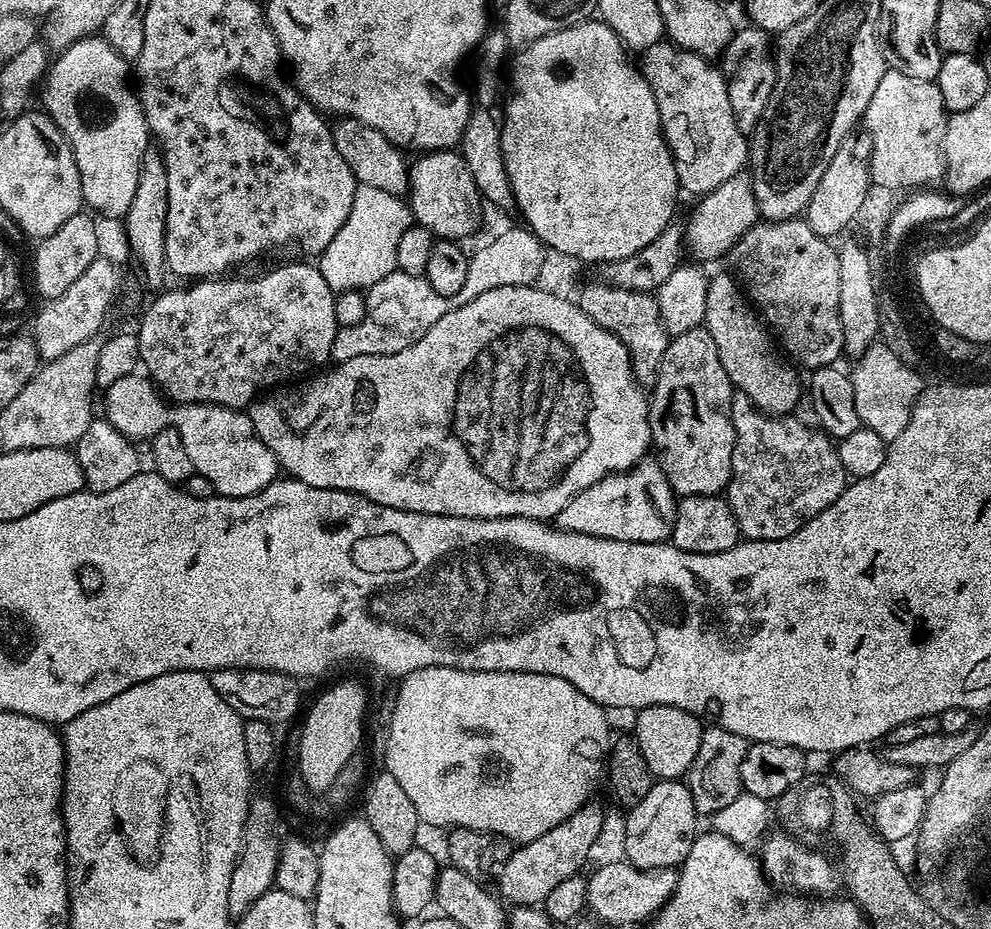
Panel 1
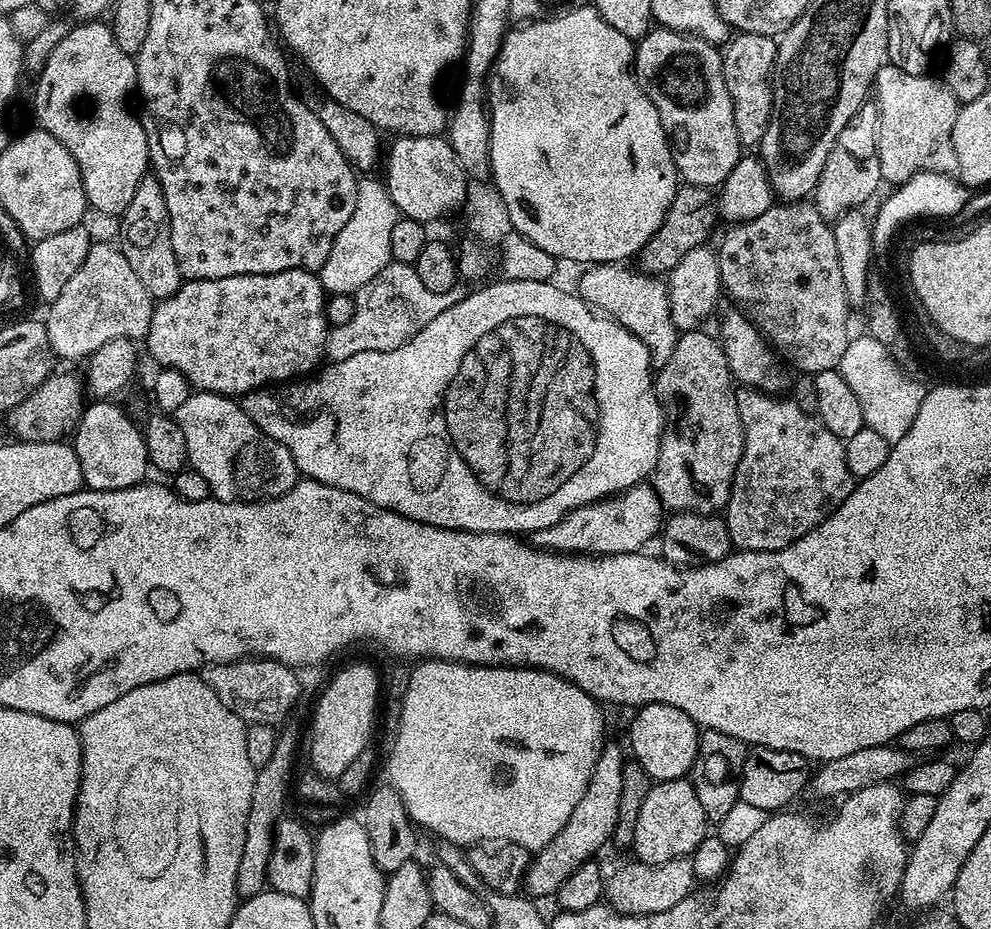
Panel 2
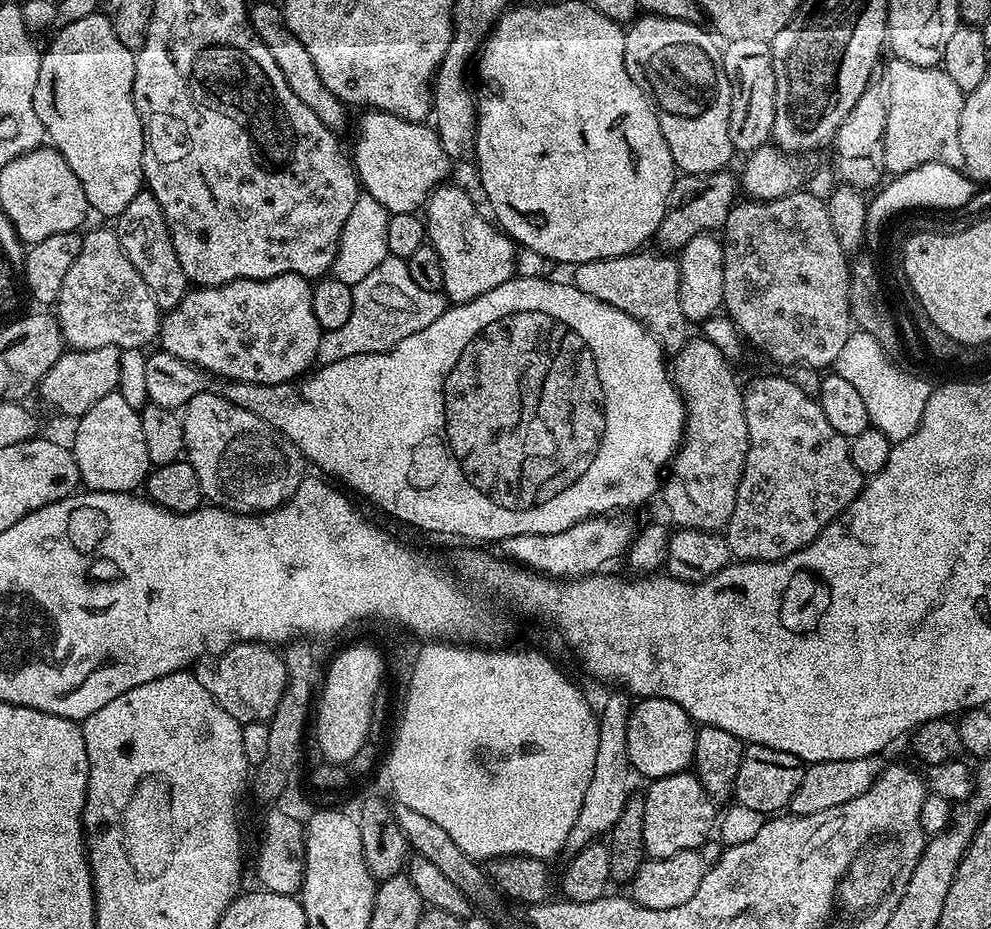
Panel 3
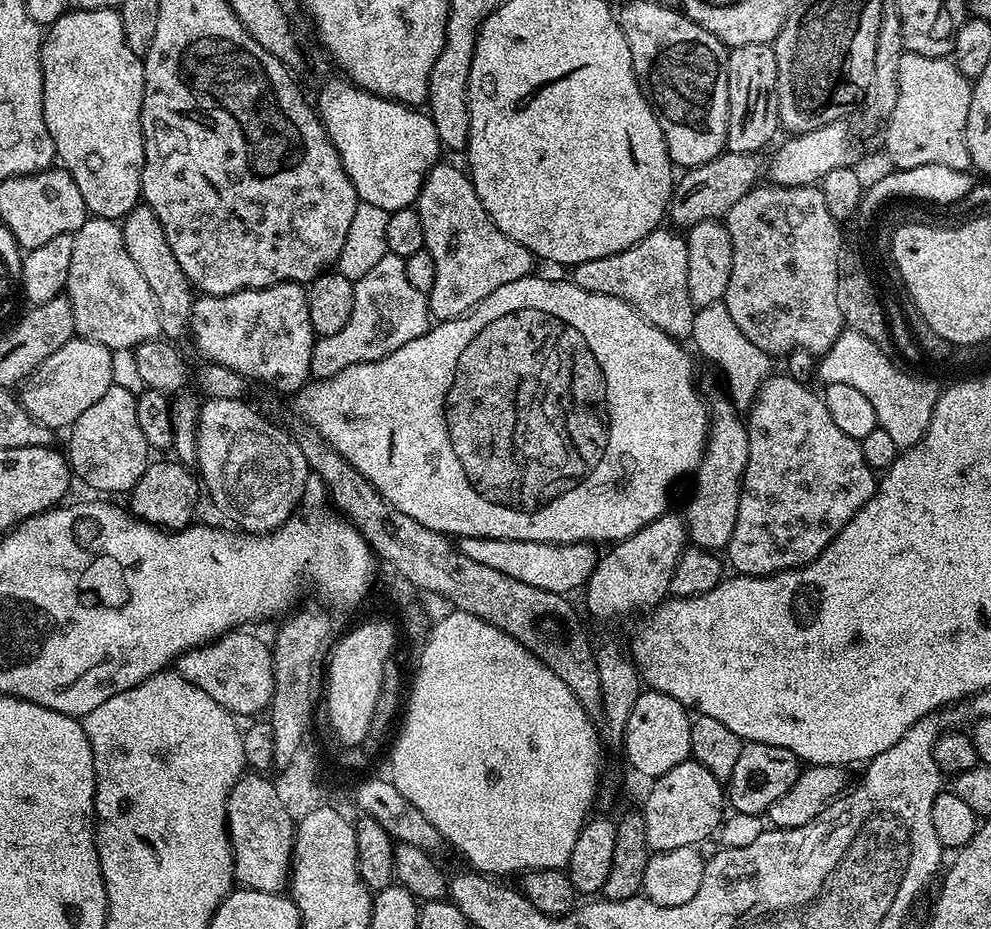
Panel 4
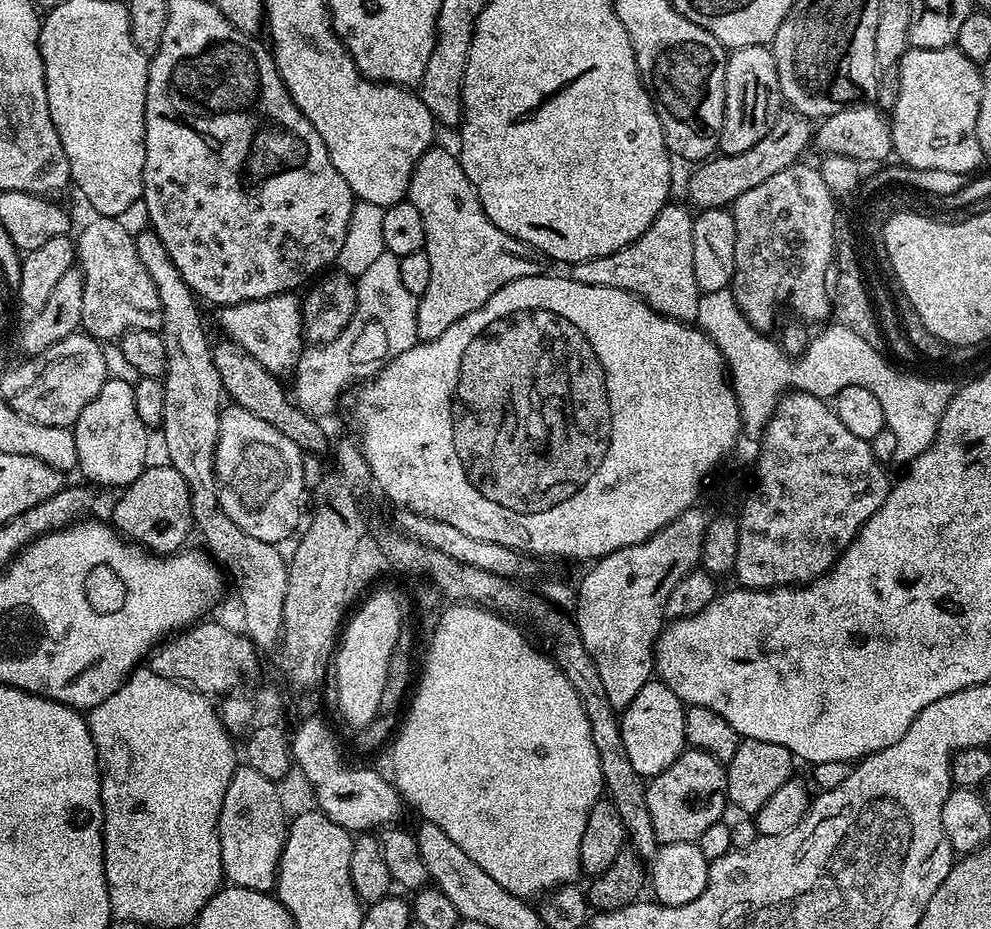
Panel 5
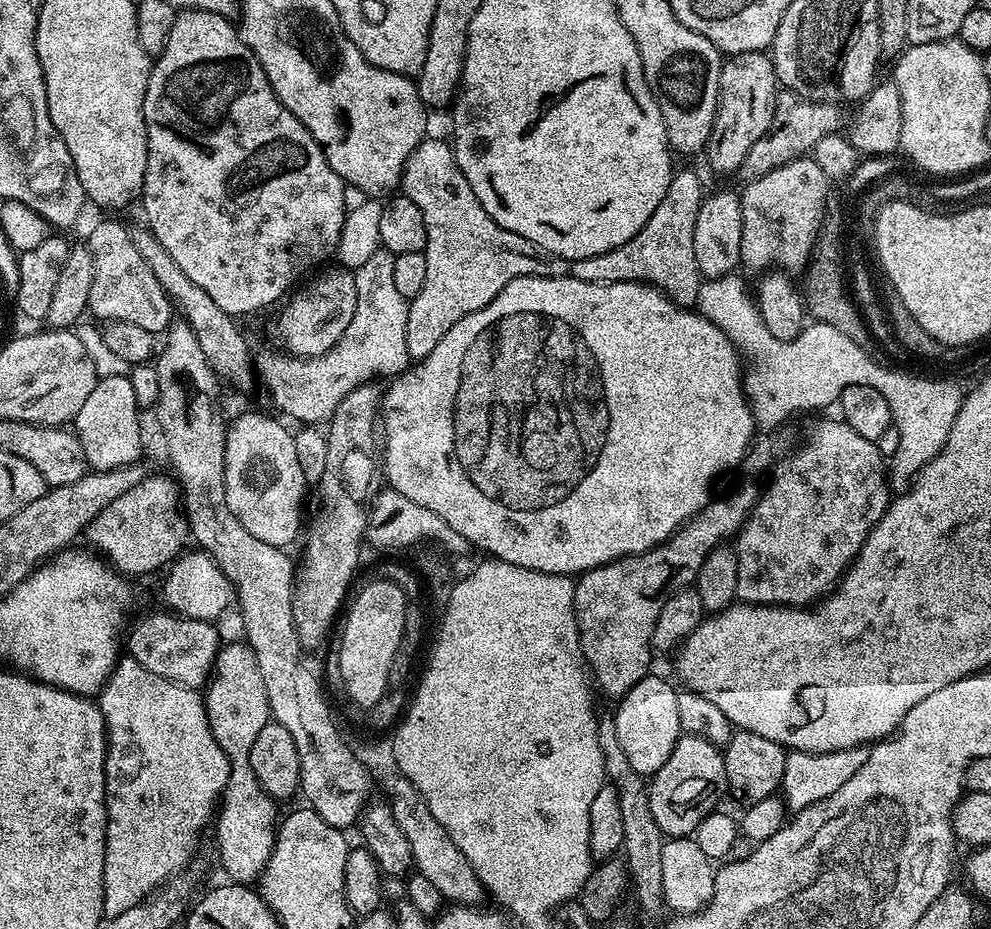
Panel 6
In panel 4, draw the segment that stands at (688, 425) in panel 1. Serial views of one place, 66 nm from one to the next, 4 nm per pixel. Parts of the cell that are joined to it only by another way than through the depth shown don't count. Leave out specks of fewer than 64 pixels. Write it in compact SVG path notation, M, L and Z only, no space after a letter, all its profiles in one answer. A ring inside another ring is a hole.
M731 399L711 401L710 431L708 443L704 446L704 457L696 468L692 484L692 493L688 496L688 505L682 508L682 515L688 525L688 538L695 547L705 548L708 552L719 553L727 549L734 535L734 522L738 522L738 498L740 485L744 482L744 471L748 465L748 426L742 419Z

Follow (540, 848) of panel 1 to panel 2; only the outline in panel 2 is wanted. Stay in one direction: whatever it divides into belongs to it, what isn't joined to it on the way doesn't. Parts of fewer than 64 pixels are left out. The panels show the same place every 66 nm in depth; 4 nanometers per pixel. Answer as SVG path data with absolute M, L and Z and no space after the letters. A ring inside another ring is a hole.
M612 742L605 743L604 749L598 754L598 762L594 762L592 777L586 786L586 794L582 794L582 802L578 802L578 806L574 806L570 818L566 818L566 826L562 826L562 830L558 830L558 834L554 834L552 841L531 857L528 873L525 874L523 883L529 897L555 897L562 882L566 882L566 878L570 878L570 874L574 874L574 870L578 870L578 866L593 859L597 855L595 852L607 840L611 841L615 837L626 763L626 752L623 747L621 748Z

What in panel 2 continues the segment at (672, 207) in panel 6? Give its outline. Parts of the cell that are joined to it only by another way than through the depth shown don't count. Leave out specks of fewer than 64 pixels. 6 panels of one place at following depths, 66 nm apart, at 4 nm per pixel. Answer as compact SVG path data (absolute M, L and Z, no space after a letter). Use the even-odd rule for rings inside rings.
M624 262L614 264L594 264L583 269L580 285L574 288L575 295L585 300L593 310L618 321L623 328L638 337L650 353L653 369L663 368L674 354L678 329L670 316L670 298L667 283L659 276L649 276Z

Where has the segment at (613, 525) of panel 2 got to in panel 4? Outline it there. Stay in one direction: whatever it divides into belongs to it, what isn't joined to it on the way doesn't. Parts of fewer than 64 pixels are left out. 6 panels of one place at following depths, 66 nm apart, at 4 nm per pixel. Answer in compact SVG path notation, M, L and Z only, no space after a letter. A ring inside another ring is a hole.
M462 536L459 537L458 547L462 554L466 554L466 558L482 562L482 566L490 566L490 570L498 570L498 574L518 578L518 582L526 582L526 586L538 586L538 590L561 594L572 594L575 588L583 589L590 574L596 569L598 559L597 545L592 542L539 544L529 540Z

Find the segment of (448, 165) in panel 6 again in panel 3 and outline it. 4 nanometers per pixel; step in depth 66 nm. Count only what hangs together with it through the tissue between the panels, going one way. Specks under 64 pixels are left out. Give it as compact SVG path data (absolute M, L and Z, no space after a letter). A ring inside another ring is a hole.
M445 182L428 197L426 205L426 240L438 250L442 258L443 295L452 304L465 304L502 282L517 275L516 253L518 245L487 215L476 209L474 201L464 188Z

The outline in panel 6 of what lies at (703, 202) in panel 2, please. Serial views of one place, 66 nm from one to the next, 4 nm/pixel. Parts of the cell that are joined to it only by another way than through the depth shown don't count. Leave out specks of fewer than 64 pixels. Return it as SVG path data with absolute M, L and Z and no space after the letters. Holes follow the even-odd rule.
M787 90L776 93L776 117L768 127L768 133L754 146L750 146L750 154L742 162L739 175L744 175L745 181L756 180L770 170L778 170L778 166L788 164L792 160L801 159L805 154L811 153L812 147L827 136L839 133L845 123L841 109L834 104L823 104L813 100L803 100L798 94Z

